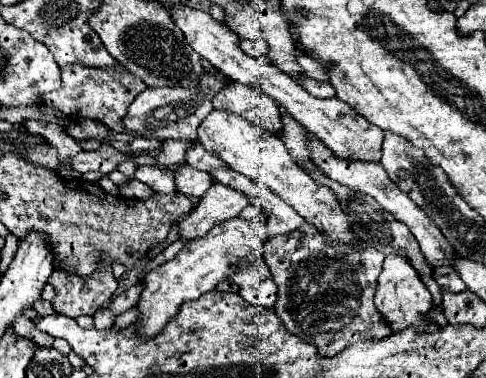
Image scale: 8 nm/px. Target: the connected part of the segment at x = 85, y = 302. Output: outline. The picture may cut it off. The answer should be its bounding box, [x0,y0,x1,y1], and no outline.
[48,252,118,319]

